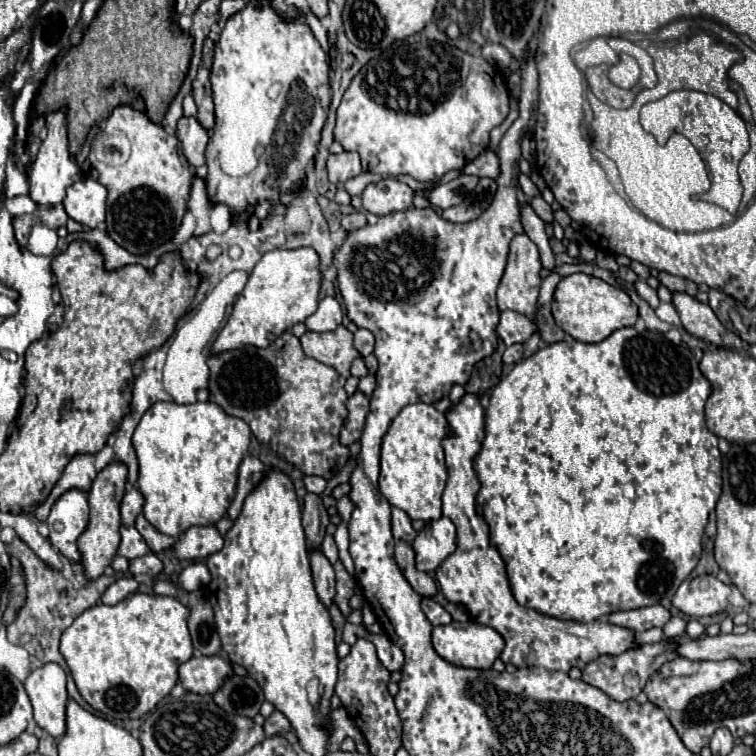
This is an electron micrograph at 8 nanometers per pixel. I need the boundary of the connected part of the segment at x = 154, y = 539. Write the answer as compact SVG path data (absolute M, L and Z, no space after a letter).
M138 515L138 519L136 519L136 529L140 531L140 535L146 539L148 547L150 547L154 553L160 553L160 551L164 551L164 549L170 549L170 547L174 547L174 543L178 541L176 537L168 537L168 535L162 535L160 531L156 531L156 529L144 519L144 515Z

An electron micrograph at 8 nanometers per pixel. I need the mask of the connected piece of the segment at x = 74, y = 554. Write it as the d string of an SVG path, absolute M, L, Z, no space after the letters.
M72 489L64 493L52 507L48 517L50 543L70 561L80 561L78 537L88 527L88 499L84 491Z

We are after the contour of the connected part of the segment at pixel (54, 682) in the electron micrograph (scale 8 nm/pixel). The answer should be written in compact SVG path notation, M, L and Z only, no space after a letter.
M46 663L34 669L24 681L34 707L34 719L52 737L66 733L66 673L58 663Z

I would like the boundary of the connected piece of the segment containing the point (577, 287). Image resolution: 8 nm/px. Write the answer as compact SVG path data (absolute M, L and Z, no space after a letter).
M576 273L576 275L568 275L560 279L550 305L552 305L552 315L556 323L570 337L584 341L584 343L604 341L616 329L632 327L638 319L638 307L632 303L632 299L622 289L616 289L604 283L602 279L590 277L584 273Z

